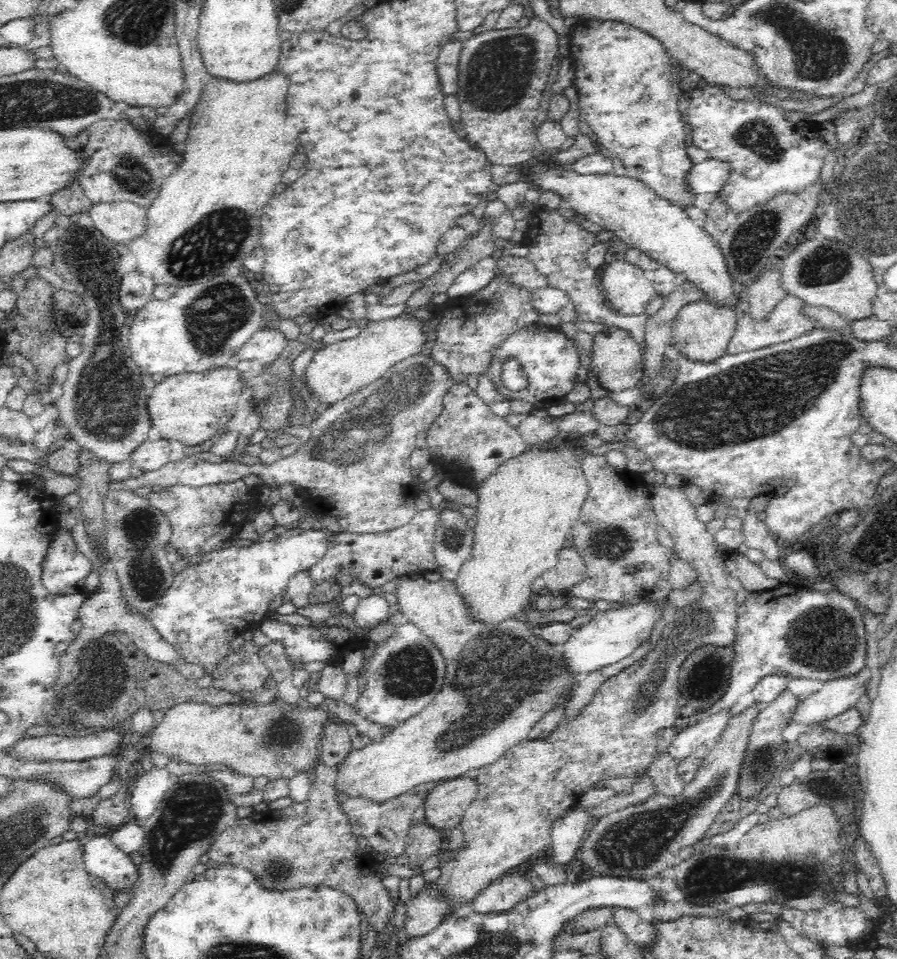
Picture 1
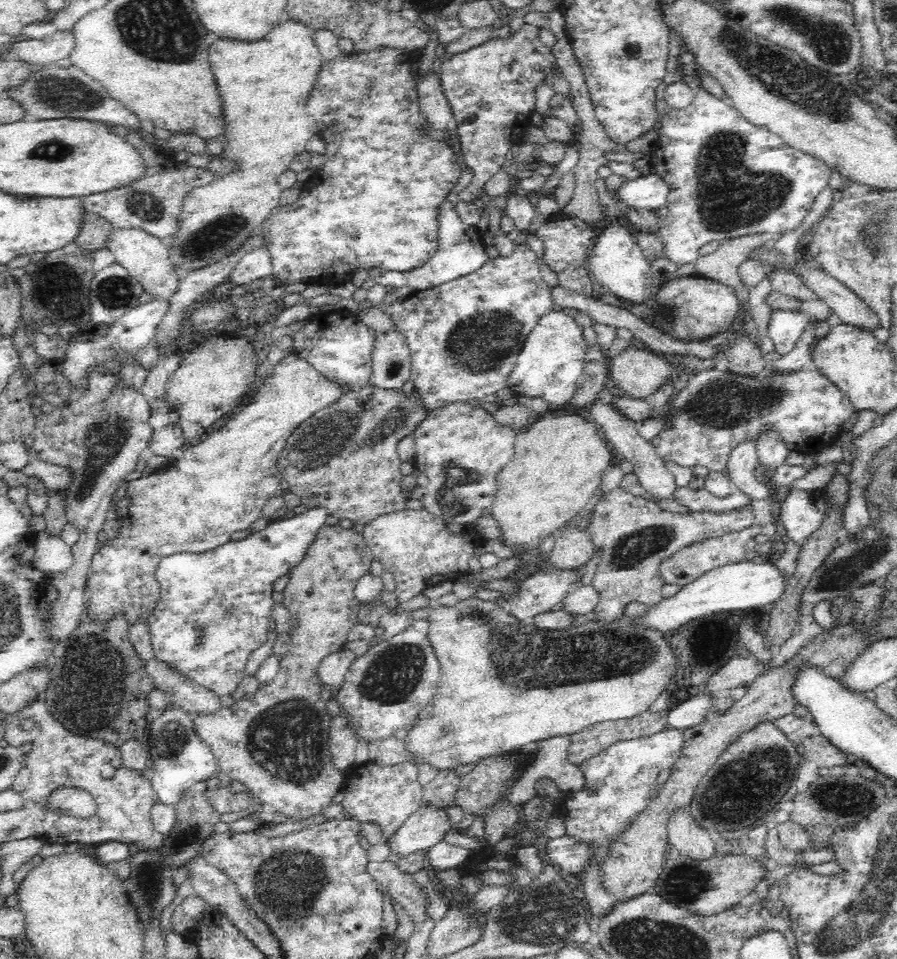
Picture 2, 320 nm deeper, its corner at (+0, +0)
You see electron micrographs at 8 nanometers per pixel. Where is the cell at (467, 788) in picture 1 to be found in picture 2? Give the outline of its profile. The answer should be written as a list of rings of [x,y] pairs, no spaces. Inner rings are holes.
[[[422,806],[398,828],[388,846],[399,857],[408,856],[436,846],[446,838],[446,832],[452,827],[445,807]]]

